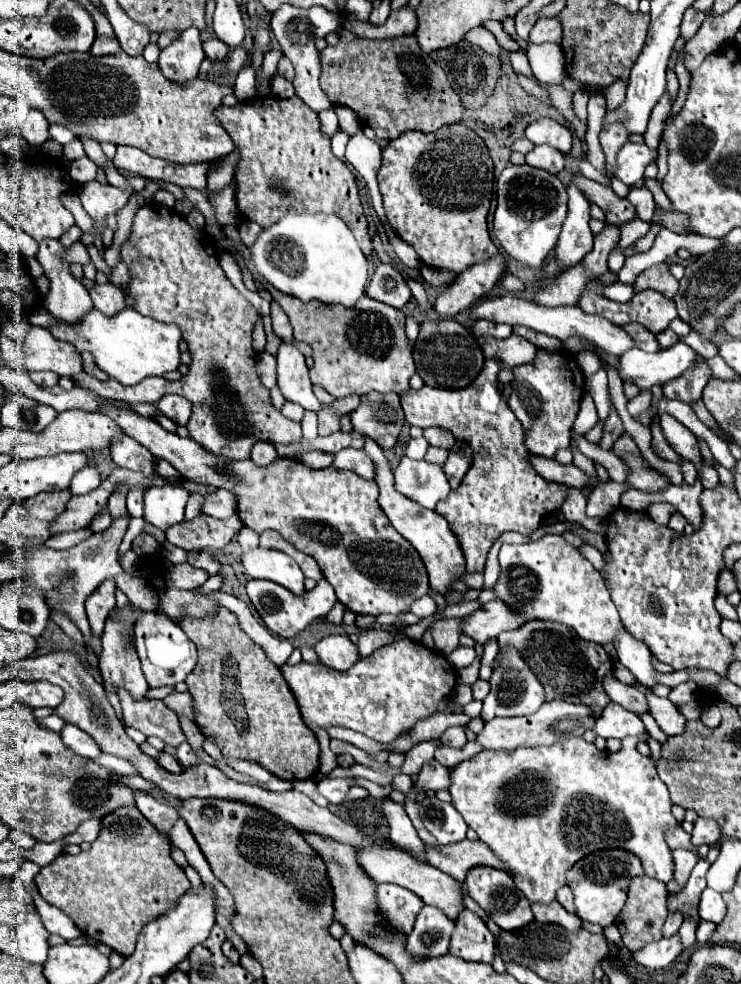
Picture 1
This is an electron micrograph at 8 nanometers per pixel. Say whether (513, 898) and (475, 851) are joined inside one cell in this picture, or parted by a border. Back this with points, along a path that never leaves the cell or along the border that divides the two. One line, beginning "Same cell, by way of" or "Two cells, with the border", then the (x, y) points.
Two cells, with the border (463, 879), (466, 878), (467, 874), (477, 866), (496, 868), (497, 870), (504, 870), (506, 872), (509, 871)

